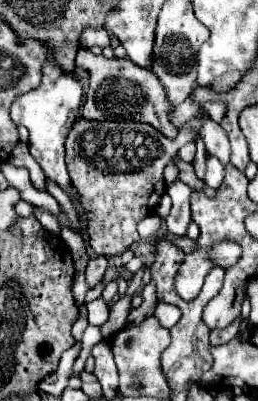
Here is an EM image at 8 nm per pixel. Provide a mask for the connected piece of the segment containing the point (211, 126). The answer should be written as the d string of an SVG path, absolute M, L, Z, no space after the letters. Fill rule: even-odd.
M200 118L200 138L206 144L206 150L216 156L222 164L228 164L230 160L230 142L226 132L212 120L212 118Z

